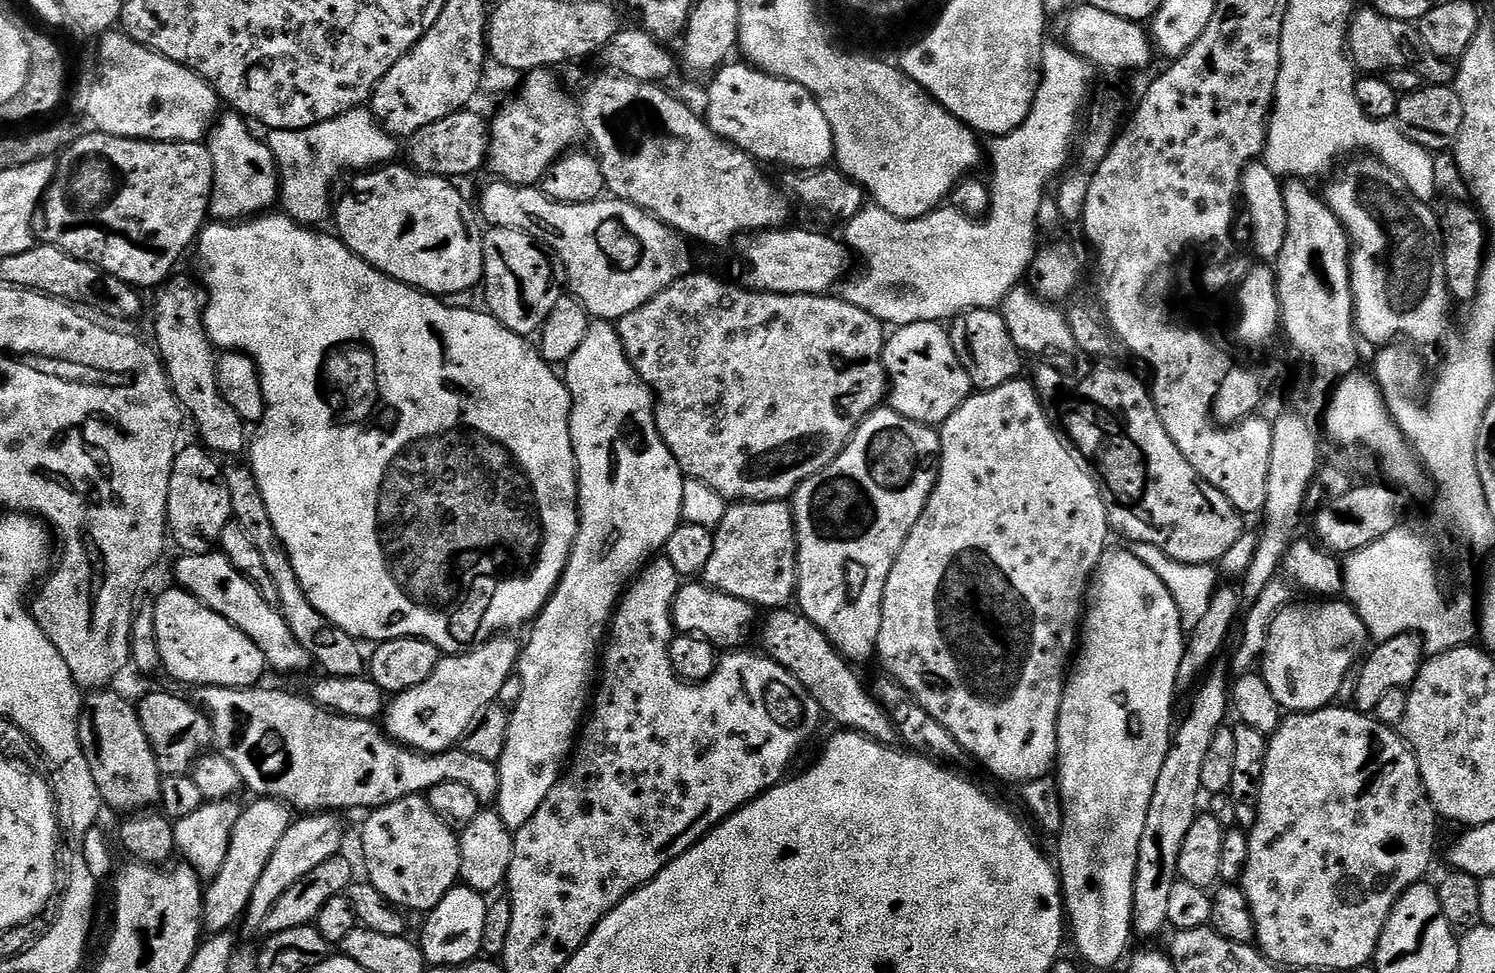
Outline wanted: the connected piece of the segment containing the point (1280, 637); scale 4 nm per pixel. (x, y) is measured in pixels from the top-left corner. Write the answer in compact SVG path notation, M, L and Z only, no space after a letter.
M1328 598L1323 602L1312 602L1316 604L1298 604L1298 602L1292 602L1288 604L1287 607L1281 609L1277 613L1277 617L1274 619L1273 624L1268 630L1268 641L1266 642L1264 654L1262 657L1262 666L1264 664L1264 669L1262 669L1262 675L1264 681L1270 686L1270 690L1274 694L1274 698L1278 698L1281 709L1287 710L1289 713L1295 714L1297 712L1316 712L1319 708L1327 708L1333 703L1332 700L1340 692L1340 687L1344 684L1344 679L1348 676L1348 671L1355 669L1357 667L1358 661L1365 655L1366 647L1364 648L1364 643L1369 643L1370 637L1366 629L1364 629L1364 623L1362 618L1358 618L1358 614L1352 608L1352 605L1345 602L1340 598Z

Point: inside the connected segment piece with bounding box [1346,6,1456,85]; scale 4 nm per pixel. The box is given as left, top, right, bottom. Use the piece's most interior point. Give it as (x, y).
(1376, 44)

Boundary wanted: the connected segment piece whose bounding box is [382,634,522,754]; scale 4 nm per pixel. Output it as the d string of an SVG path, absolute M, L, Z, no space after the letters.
M501 634L471 650L445 655L422 686L395 693L387 701L382 717L385 733L415 752L431 754L457 747L478 710L497 703L502 685L517 671L522 644L512 638Z

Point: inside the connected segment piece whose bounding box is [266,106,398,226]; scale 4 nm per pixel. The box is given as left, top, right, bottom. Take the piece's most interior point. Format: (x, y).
(309, 160)

